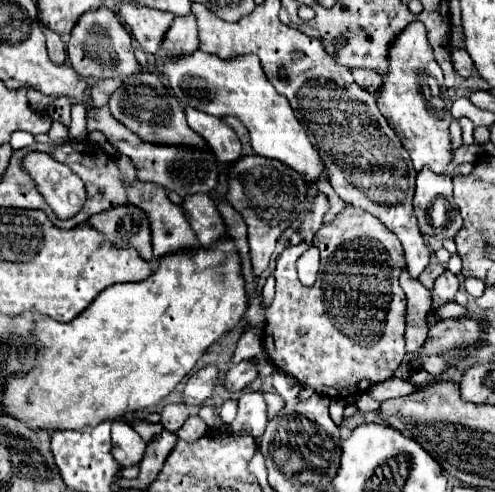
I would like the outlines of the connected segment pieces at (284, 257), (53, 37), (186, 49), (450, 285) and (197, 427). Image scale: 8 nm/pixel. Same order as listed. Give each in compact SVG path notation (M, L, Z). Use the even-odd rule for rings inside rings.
M346 206L332 224L322 226L314 234L312 246L320 250L320 278L314 286L304 286L296 274L296 260L308 250L306 242L284 248L276 260L276 296L266 308L264 350L278 372L290 374L302 386L310 386L330 398L344 398L346 394L358 396L372 384L392 378L406 356L406 294L398 284L398 276L404 270L402 244L372 214ZM298 328L306 328L306 336L298 336Z
M44 28L44 36L46 36L50 60L52 60L54 64L66 62L66 48L64 48L64 42L60 40L60 36L58 36L58 34L52 34L48 28Z
M192 14L184 18L176 18L172 28L168 30L168 36L162 44L162 54L168 58L176 56L188 56L198 50L198 30L196 30L196 18Z
M444 270L444 272L438 276L438 280L434 282L432 292L434 292L440 300L454 300L454 296L456 296L456 292L458 292L458 286L460 286L458 276L454 276L452 272Z
M192 414L186 422L184 422L184 428L180 428L180 432L176 432L176 436L180 440L186 440L186 442L196 442L198 438L202 438L206 434L206 424L200 416Z

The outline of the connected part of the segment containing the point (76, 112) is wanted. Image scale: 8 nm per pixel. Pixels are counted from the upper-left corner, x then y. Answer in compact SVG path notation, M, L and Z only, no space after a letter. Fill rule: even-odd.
M74 106L72 108L72 126L70 126L70 140L86 140L88 130L86 130L86 108Z

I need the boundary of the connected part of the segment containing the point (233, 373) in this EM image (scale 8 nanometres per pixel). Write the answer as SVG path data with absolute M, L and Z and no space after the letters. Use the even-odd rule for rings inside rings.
M244 360L244 362L240 362L236 366L230 366L226 370L226 374L222 378L222 384L230 392L238 392L238 390L244 390L256 376L258 376L256 366L250 360Z

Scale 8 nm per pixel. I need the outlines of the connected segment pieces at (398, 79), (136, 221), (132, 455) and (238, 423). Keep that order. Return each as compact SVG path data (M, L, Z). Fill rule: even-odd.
M412 22L396 38L390 48L388 62L388 76L376 94L380 112L386 116L404 148L410 152L416 172L420 172L424 166L430 166L436 174L446 174L446 166L452 162L452 100L448 88L444 88L444 76L434 60L434 52L426 38L426 28L422 22Z
M116 206L90 216L88 224L104 232L118 248L138 248L144 260L152 260L150 220L144 210L136 206Z
M124 420L112 422L112 456L120 466L138 466L144 458L146 442Z
M242 394L238 398L238 414L230 424L232 434L250 434L260 438L268 424L266 402L262 394Z

